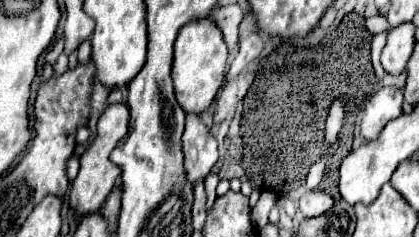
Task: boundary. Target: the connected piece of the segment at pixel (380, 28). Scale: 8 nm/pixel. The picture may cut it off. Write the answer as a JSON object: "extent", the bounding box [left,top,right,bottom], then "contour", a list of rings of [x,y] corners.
{"extent":[366,16,388,34],"contour":[[[372,16],[372,18],[366,18],[366,28],[372,32],[372,34],[378,34],[378,32],[388,32],[388,20],[384,16]]]}

